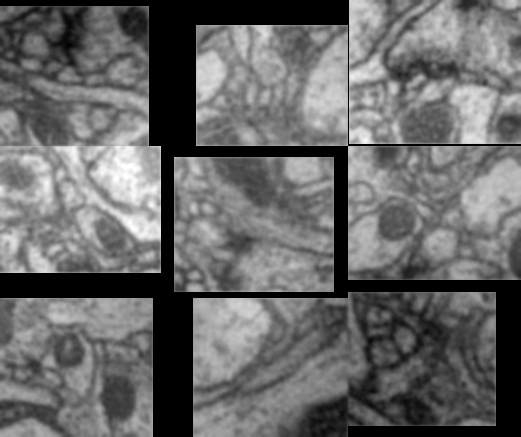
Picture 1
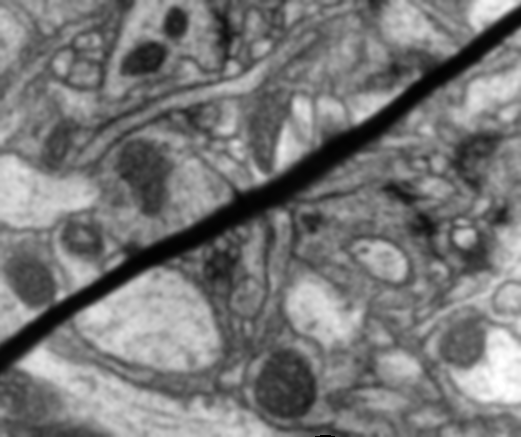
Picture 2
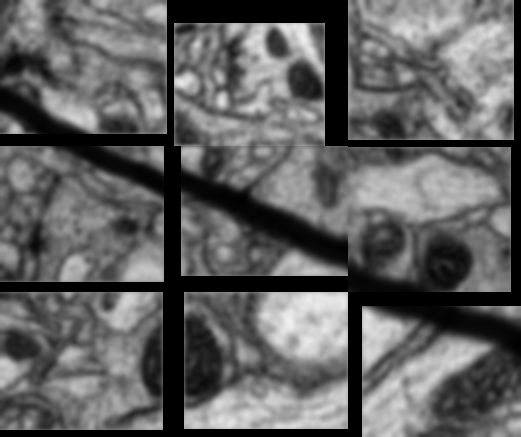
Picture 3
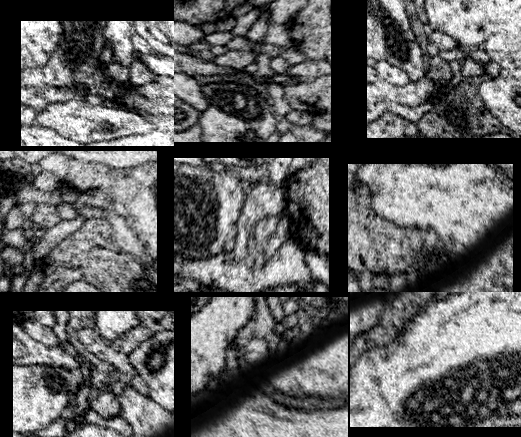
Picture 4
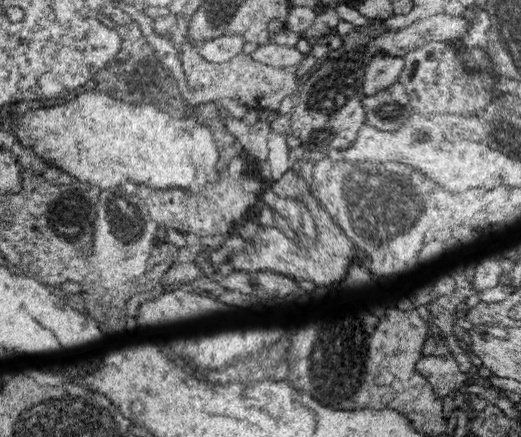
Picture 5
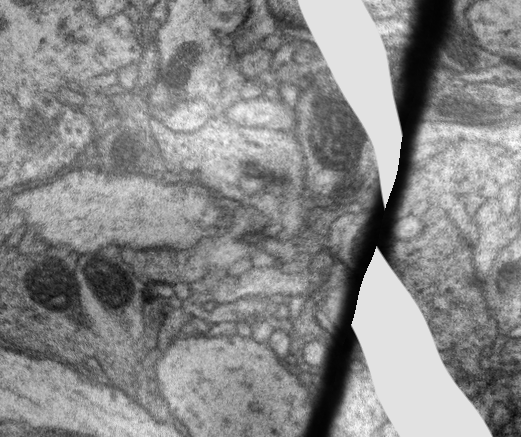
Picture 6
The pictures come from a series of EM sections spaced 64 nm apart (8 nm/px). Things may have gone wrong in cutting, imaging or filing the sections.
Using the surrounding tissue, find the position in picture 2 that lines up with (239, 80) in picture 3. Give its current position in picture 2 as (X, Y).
(215, 54)

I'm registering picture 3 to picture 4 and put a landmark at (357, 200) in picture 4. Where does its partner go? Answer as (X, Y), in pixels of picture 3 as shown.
(320, 188)

